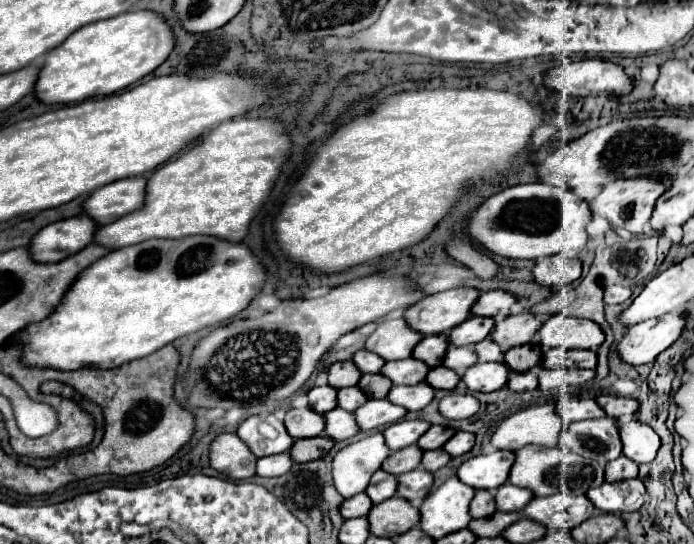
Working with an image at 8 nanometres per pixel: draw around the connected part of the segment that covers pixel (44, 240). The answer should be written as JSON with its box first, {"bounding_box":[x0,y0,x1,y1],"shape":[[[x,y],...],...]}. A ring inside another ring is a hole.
{"bounding_box":[29,216,97,262],"shape":[[[75,216],[41,228],[29,242],[33,262],[61,262],[93,242],[97,226],[89,216]]]}

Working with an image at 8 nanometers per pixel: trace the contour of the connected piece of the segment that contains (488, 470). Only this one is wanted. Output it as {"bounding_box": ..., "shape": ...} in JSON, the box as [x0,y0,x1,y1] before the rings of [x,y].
{"bounding_box":[457,450,515,490],"shape":[[[497,450],[489,456],[475,456],[459,466],[457,478],[463,484],[471,484],[475,490],[495,490],[507,480],[513,462],[515,454],[509,450]]]}

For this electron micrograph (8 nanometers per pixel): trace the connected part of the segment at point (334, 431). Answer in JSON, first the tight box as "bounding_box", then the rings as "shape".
{"bounding_box":[325,408,359,440],"shape":[[[341,408],[325,412],[325,436],[331,440],[347,440],[359,432],[355,416]]]}

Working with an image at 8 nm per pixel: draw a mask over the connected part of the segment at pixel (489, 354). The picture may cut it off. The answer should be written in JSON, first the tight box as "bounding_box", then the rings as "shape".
{"bounding_box":[473,336,503,362],"shape":[[[487,336],[485,340],[473,344],[473,350],[477,352],[479,362],[503,362],[503,352],[501,348]]]}

